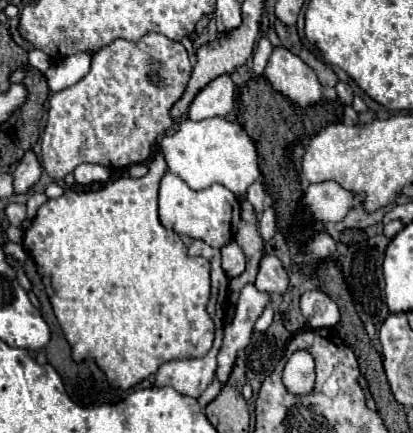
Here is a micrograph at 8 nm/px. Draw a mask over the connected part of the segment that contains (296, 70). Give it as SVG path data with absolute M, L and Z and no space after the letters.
M286 48L272 50L264 68L264 76L274 86L274 90L282 92L298 106L316 104L322 100L320 82L314 70L310 70L306 62L302 62L296 54Z

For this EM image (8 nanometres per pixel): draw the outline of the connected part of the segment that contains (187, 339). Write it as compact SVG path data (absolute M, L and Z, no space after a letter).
M156 150L156 154L148 160L148 174L144 178L120 176L96 192L66 190L60 198L52 198L46 204L42 204L38 208L36 218L32 220L32 226L24 232L24 248L36 262L36 270L44 282L48 300L50 300L54 314L60 322L60 328L72 348L72 360L82 362L82 360L92 358L98 364L98 368L106 374L108 384L114 388L120 388L120 390L130 390L132 386L136 386L150 374L156 374L160 364L164 364L168 360L204 356L212 348L212 340L214 340L214 322L206 310L206 304L210 300L210 262L206 262L206 258L202 258L202 256L190 258L186 254L186 246L184 246L182 238L174 230L164 228L158 220L158 186L160 186L160 180L166 170L168 170L166 160L162 158L162 152Z

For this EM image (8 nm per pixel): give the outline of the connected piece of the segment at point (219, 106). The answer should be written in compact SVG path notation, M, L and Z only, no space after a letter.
M228 74L218 76L206 88L198 92L188 108L190 120L206 120L214 116L226 116L234 104L234 84Z

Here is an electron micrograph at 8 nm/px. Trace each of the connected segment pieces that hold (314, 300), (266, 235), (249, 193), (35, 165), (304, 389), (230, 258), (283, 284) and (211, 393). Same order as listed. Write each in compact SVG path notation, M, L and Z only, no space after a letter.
M320 290L306 292L300 300L300 308L312 328L332 328L340 322L338 306L330 300L328 294Z
M270 206L264 210L264 214L260 218L260 234L264 240L270 240L274 236L274 232L276 232L276 210L274 210L274 206Z
M254 182L248 190L246 190L246 200L254 206L256 214L260 216L260 212L264 210L264 204L266 204L266 188L262 182Z
M26 150L26 154L22 156L22 160L18 162L18 166L16 166L14 174L12 174L16 194L28 192L40 180L40 174L42 174L42 166L40 166L36 154L32 150Z
M308 350L292 354L284 368L282 382L292 394L310 394L310 390L314 390L314 358Z
M234 240L222 248L222 268L228 276L238 276L246 270L246 258Z
M264 254L254 284L260 292L266 292L266 294L278 294L278 296L286 294L288 274L286 274L282 262L272 254Z
M214 380L204 392L202 392L202 396L198 398L198 404L204 408L206 406L206 402L212 402L216 396L218 396L218 390L220 390L220 382L218 380Z

